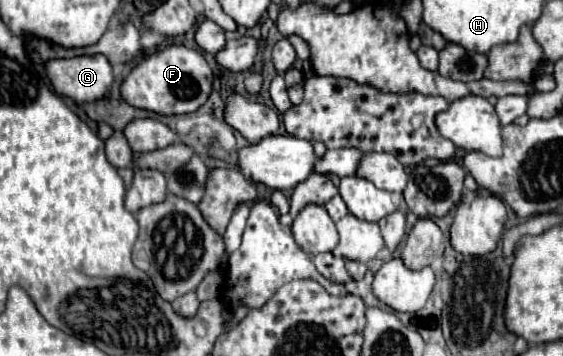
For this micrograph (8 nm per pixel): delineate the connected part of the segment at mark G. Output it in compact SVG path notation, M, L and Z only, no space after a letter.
M102 55L50 59L44 67L56 93L74 99L76 103L102 99L114 81L112 67Z

